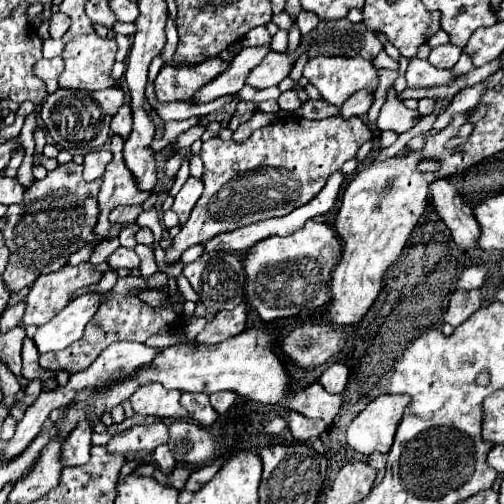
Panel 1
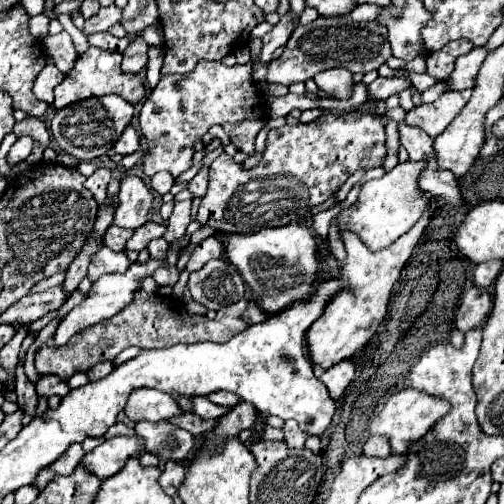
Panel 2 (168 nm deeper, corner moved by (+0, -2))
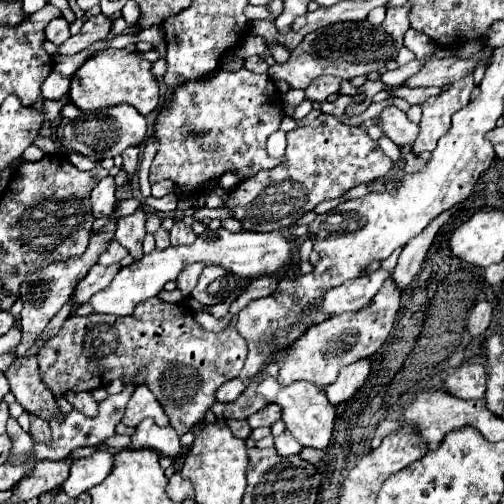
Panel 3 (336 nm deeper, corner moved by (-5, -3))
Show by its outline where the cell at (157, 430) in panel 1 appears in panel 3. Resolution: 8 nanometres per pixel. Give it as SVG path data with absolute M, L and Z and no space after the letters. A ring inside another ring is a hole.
M98 449L94 455L86 459L78 459L72 469L70 477L64 481L64 491L68 497L76 497L84 491L90 491L96 483L102 483L114 467L114 453L106 449Z

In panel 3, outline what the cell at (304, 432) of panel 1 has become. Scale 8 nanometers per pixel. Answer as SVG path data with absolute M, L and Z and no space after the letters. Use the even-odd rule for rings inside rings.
M282 433L280 437L274 439L276 441L276 451L284 457L290 457L290 455L298 455L302 451L302 445L290 435L290 433Z

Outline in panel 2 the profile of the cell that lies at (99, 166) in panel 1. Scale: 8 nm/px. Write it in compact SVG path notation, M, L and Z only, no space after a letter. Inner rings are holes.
M99 168L93 176L89 176L85 180L87 190L91 190L91 194L97 202L103 202L103 198L107 198L107 182L109 180L111 180L111 170L107 170L107 168Z

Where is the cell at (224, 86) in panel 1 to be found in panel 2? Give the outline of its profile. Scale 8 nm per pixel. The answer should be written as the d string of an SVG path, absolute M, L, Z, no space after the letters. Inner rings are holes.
M289 10L289 12L287 12L285 16L281 16L281 20L273 26L273 30L263 36L261 62L271 62L273 52L275 52L279 46L285 46L285 42L287 42L289 36L291 36L291 32L295 30L293 20L295 20L295 14L293 14L293 10Z

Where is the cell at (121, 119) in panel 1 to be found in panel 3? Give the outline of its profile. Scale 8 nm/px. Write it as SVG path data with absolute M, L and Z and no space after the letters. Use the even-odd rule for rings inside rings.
M128 147L124 153L122 153L122 159L124 159L124 171L128 173L128 177L134 175L134 171L138 169L138 163L140 163L140 151L138 147Z

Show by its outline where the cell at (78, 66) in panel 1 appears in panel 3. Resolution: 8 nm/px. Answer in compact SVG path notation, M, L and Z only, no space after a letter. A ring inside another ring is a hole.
M130 45L126 49L104 49L92 55L72 77L70 83L70 101L80 111L110 107L116 103L128 103L136 107L142 115L148 115L158 105L158 81L150 73L150 61L144 61L134 55L136 47Z

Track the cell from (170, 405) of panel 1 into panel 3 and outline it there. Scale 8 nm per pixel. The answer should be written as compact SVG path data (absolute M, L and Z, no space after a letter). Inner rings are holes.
M142 383L140 387L136 387L132 399L128 401L122 423L128 425L128 427L136 427L146 417L152 417L160 427L166 427L170 423L164 409L162 409L162 405L158 403L156 395Z

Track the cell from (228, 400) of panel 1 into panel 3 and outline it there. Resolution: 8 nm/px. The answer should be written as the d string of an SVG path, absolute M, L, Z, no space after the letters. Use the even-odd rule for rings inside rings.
M232 379L232 381L224 383L224 385L216 391L216 399L218 399L220 403L230 403L230 401L238 399L244 389L246 389L246 385L244 385L240 379Z

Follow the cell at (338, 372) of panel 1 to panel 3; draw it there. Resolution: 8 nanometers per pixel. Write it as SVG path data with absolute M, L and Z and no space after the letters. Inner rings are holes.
M360 359L356 363L342 367L338 379L326 387L328 401L332 405L348 401L348 397L352 397L364 385L368 373L370 373L370 359Z

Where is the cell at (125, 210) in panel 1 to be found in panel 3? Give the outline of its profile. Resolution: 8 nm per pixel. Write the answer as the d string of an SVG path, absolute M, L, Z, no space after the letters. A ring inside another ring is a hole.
M112 239L112 241L108 243L108 247L106 247L106 251L100 255L98 263L104 263L104 265L116 263L116 261L122 261L126 255L128 255L126 247L122 247L120 243L116 243L116 239Z

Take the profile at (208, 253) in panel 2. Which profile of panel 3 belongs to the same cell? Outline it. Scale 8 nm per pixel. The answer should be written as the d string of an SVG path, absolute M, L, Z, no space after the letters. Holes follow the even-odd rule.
M190 263L182 273L180 273L180 277L176 279L176 283L178 283L178 289L188 297L190 293L192 293L192 289L196 287L196 279L200 277L200 273L202 273L202 269L206 267L206 263Z

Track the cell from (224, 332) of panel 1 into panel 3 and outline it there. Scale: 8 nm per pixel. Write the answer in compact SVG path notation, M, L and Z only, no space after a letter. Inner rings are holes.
M152 297L144 303L138 303L132 315L126 317L116 317L116 315L88 315L88 317L70 317L62 329L48 339L42 349L38 351L38 367L40 367L40 377L46 383L46 387L58 397L64 391L92 391L96 387L108 385L116 377L124 377L124 383L128 383L128 375L136 371L136 367L144 367L144 379L140 383L146 383L152 393L158 397L162 403L170 425L178 435L184 435L190 431L194 425L198 425L206 411L216 403L216 389L238 377L244 359L248 353L246 339L236 331L236 317L232 317L230 325L220 331L204 331L196 319L194 311L186 307L184 303L166 303L158 297Z

